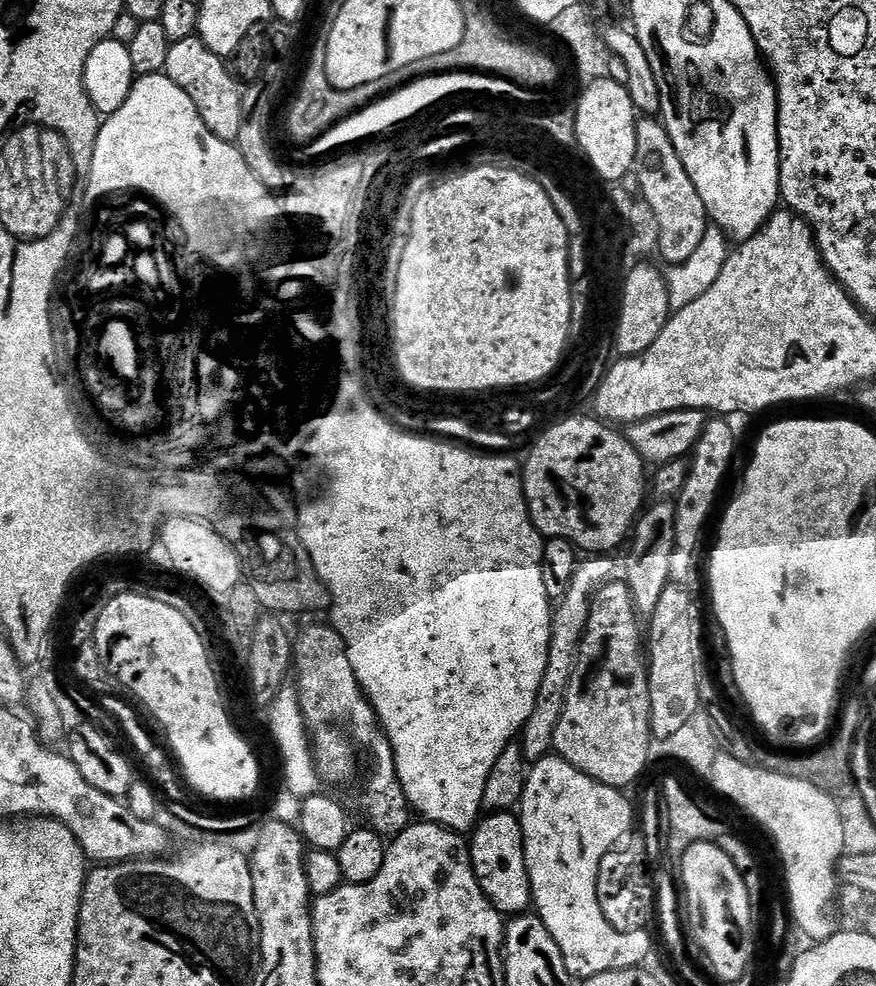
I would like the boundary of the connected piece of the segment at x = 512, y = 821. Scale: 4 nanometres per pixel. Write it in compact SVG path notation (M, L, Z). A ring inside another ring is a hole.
M494 812L477 823L470 836L472 869L486 894L486 898L505 917L516 918L533 907L532 887L524 853L524 835L519 815Z

